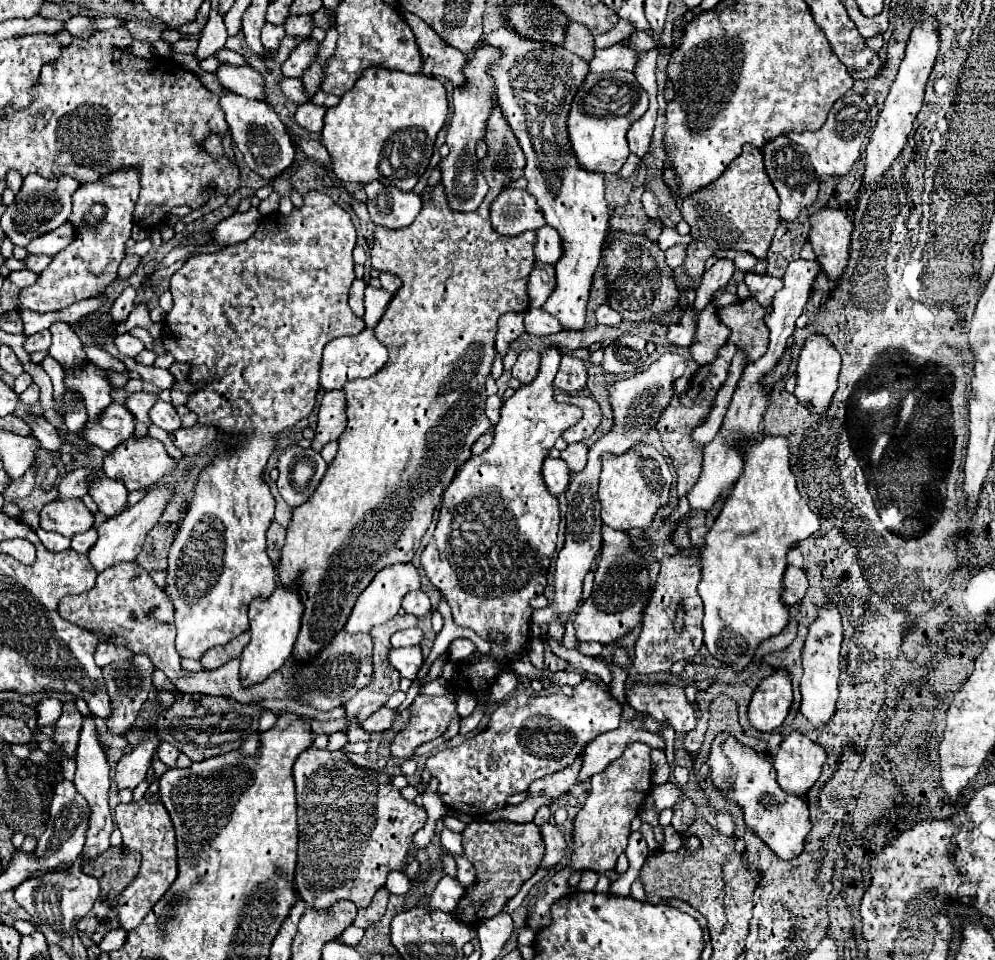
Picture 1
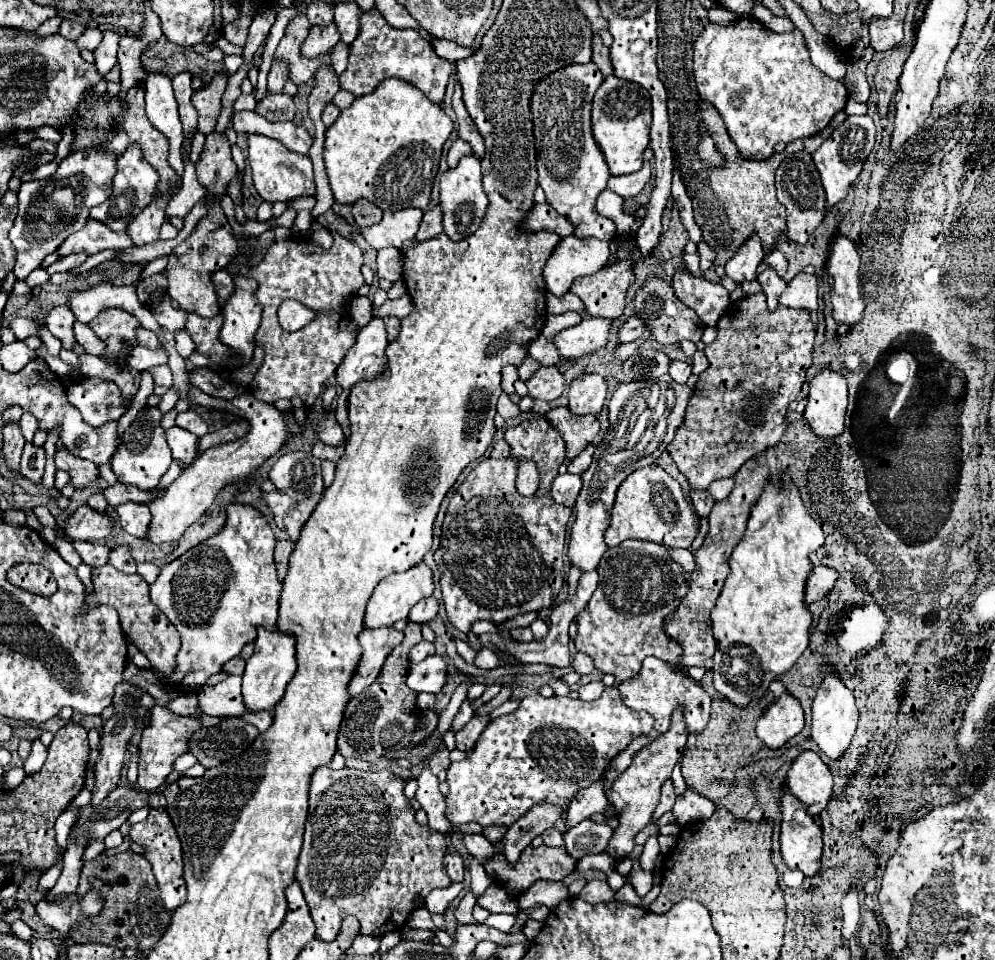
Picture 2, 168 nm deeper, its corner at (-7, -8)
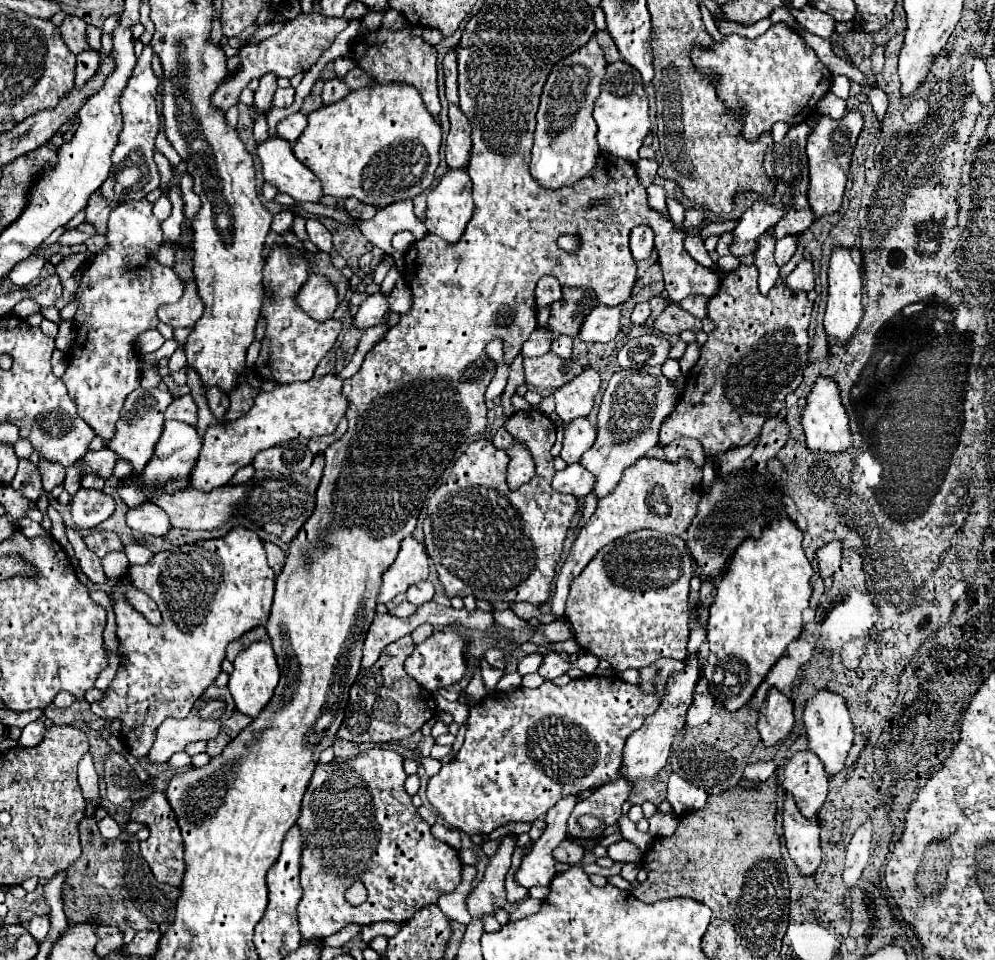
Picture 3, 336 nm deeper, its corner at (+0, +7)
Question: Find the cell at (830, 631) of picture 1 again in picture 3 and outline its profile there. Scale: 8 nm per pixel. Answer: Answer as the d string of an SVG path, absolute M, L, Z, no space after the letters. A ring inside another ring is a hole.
M817 691L817 695L805 707L803 723L809 739L809 751L821 759L827 775L837 775L843 769L847 753L853 745L853 725L841 695L835 695L831 691Z

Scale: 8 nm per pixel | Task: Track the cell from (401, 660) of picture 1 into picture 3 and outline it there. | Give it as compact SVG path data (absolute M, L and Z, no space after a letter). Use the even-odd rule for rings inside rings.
M437 629L431 637L427 637L423 643L415 645L415 651L405 661L405 671L427 691L437 691L449 685L455 685L463 679L467 671L467 657L465 657L467 639L455 633L453 629Z

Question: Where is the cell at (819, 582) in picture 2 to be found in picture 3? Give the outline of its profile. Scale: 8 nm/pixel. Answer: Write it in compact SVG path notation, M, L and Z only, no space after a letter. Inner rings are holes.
M831 541L827 545L823 545L817 551L817 563L819 563L819 573L823 579L831 577L839 565L841 565L841 551L843 551L843 543L841 541Z

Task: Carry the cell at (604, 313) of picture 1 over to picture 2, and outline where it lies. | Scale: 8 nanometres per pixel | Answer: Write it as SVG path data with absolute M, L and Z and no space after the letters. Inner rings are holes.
M632 316L622 324L622 328L618 328L616 338L618 338L618 342L634 342L636 338L642 336L642 332L644 332L644 322L638 320L636 316Z

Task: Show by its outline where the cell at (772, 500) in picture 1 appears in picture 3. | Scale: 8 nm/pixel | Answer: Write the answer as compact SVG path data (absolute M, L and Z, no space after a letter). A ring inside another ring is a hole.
M783 517L781 521L773 521L769 529L757 541L743 541L733 561L729 563L729 573L717 585L717 597L709 609L707 621L707 643L709 657L705 667L705 679L709 681L709 693L721 707L727 711L741 709L749 697L757 691L769 669L775 661L785 653L787 645L797 639L803 631L803 611L809 607L809 597L813 593L811 587L813 567L803 551L803 531L797 525Z

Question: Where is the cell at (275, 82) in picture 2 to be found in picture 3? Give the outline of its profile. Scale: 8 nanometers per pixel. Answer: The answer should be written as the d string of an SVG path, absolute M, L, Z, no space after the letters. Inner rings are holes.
M265 75L261 77L259 81L259 89L255 93L255 109L259 113L269 113L271 111L271 101L273 101L273 95L275 95L275 89L277 89L277 77L273 75Z

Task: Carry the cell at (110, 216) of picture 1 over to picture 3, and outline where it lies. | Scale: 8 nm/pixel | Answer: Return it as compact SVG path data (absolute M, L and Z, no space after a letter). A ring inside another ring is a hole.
M147 45L147 47L143 47L141 57L137 59L135 71L133 71L129 85L125 87L123 97L121 97L123 129L119 131L119 141L117 141L117 147L113 149L113 155L111 155L111 161L113 161L111 173L101 187L103 197L109 197L111 201L125 203L129 199L141 199L149 191L157 189L161 183L157 165L153 161L155 137L161 129L161 121L157 115L157 101L155 101L159 81L155 77L153 67L151 67L151 59L153 59L153 49Z

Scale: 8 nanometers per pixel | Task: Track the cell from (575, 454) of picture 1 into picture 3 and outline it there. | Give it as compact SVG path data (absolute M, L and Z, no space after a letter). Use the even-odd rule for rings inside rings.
M577 419L565 425L565 437L563 437L563 449L561 459L565 463L579 463L581 455L595 443L597 439L597 427L589 423L589 419Z

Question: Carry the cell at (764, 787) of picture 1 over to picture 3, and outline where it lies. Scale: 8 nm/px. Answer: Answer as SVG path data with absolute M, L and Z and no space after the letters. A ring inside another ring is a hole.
M793 797L785 799L783 807L783 835L785 845L803 875L813 875L821 863L819 847L819 823L817 819L805 819L797 809Z

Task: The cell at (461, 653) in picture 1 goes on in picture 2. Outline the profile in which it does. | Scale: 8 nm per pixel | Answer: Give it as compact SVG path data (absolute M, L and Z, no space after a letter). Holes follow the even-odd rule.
M482 648L480 652L476 652L474 666L484 668L484 670L492 670L492 668L500 666L500 660L498 660L498 656L496 656L496 654L494 654L490 648Z

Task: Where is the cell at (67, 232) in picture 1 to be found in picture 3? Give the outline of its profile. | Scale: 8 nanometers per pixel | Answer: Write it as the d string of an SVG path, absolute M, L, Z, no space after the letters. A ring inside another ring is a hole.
M97 189L97 191L93 193L93 197L89 197L89 203L87 203L87 217L85 217L85 221L87 221L87 223L93 223L95 229L97 229L97 233L103 235L105 229L107 229L109 213L111 213L111 209L113 209L115 205L117 205L115 201L105 199L105 197L101 195L101 191Z

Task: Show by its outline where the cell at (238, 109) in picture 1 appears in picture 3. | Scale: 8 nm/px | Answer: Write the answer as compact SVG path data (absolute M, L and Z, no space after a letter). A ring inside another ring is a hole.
M267 139L263 145L257 145L257 153L265 181L275 185L281 193L291 195L297 203L319 203L323 199L319 179L295 159L293 149L285 139Z

